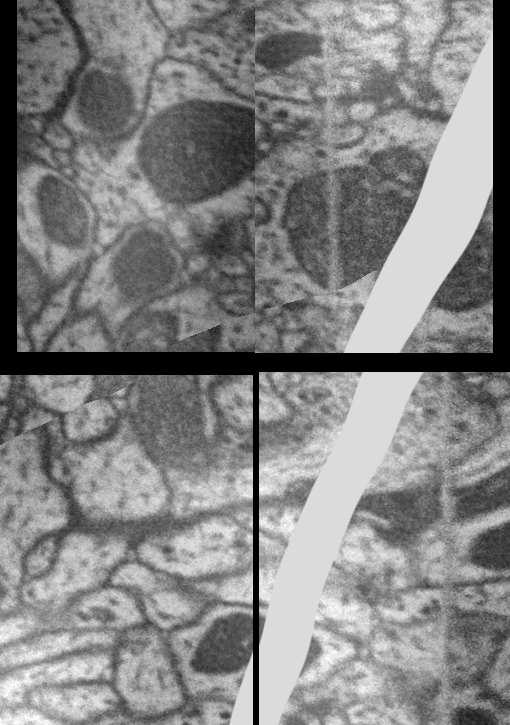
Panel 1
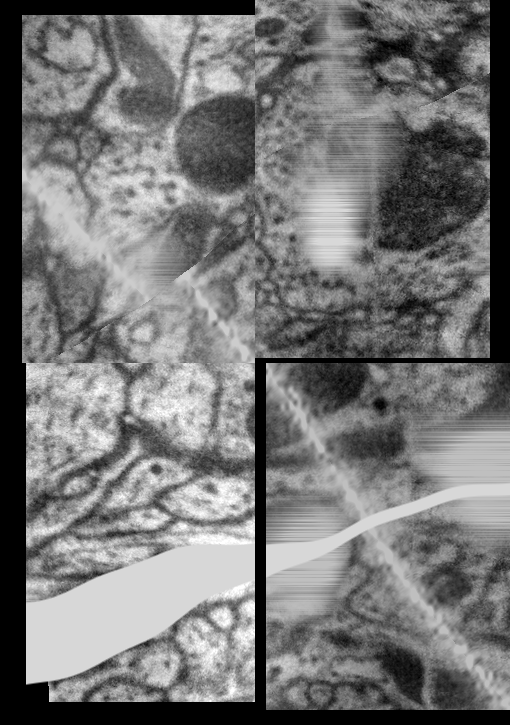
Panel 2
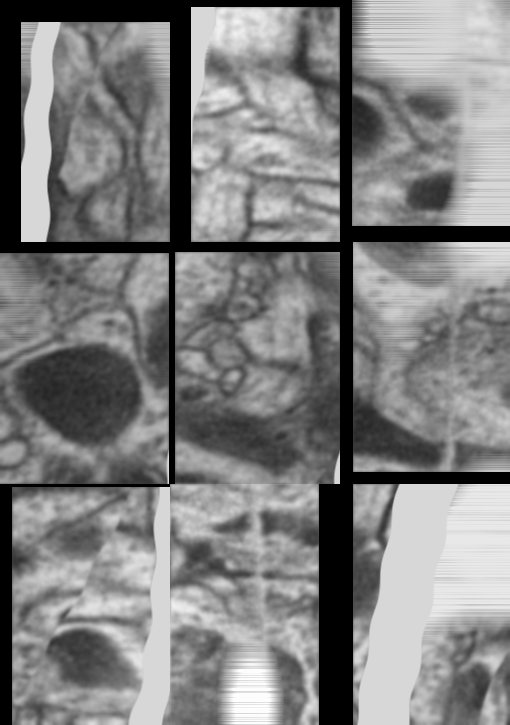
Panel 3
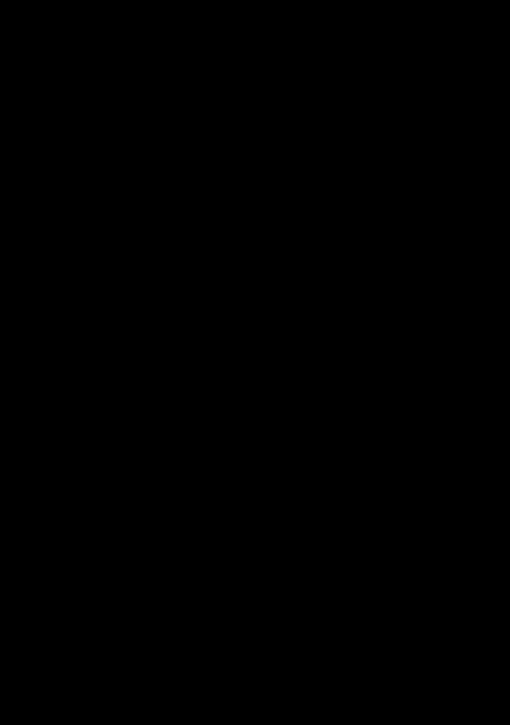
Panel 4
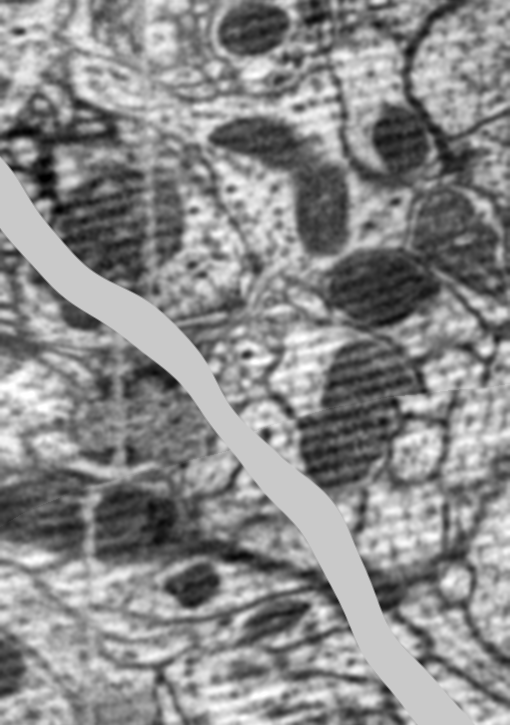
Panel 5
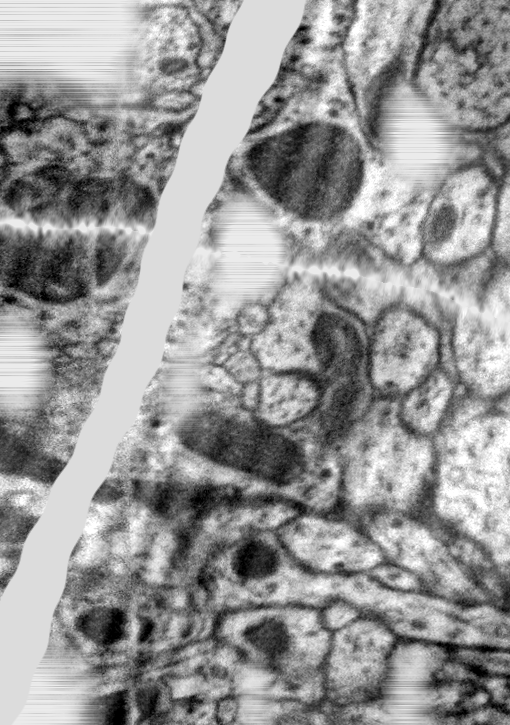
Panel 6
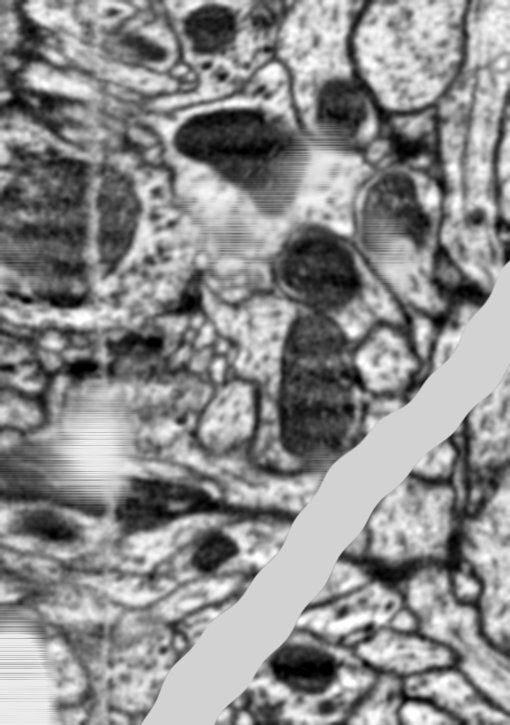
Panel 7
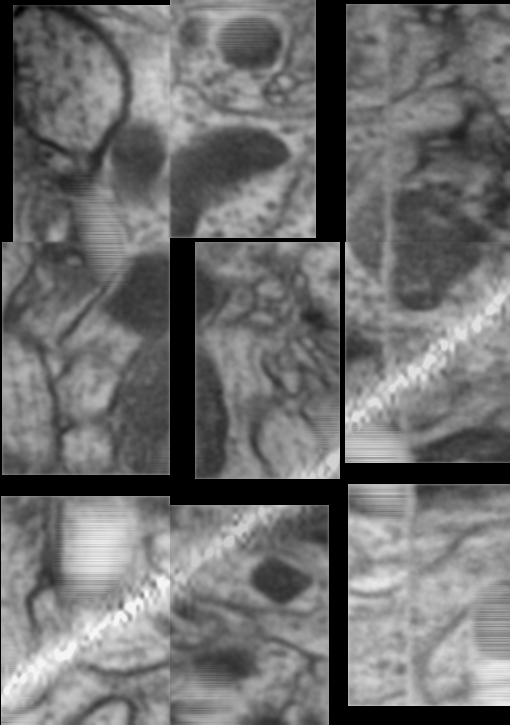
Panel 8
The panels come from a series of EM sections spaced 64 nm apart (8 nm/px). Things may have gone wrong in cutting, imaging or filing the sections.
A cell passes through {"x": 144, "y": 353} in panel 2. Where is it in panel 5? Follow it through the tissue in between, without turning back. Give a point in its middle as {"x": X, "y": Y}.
{"x": 452, "y": 379}

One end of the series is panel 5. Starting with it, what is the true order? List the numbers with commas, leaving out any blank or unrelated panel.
5, 8, 7, 1, 3, 6, 2

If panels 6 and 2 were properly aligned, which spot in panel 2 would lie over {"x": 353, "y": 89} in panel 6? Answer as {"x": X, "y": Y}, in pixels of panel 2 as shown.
{"x": 184, "y": 73}

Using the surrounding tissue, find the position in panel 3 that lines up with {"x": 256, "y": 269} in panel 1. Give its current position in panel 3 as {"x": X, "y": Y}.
{"x": 191, "y": 271}

